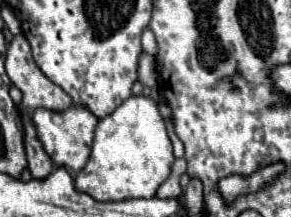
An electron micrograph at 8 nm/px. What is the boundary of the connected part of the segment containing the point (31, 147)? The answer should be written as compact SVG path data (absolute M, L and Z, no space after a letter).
M24 115L24 127L26 127L24 145L26 145L26 155L28 155L28 169L30 169L30 173L32 173L34 179L44 179L44 175L50 175L52 169L54 169L52 161L46 155L46 151L42 149L40 141L36 139L34 127L32 127L28 115Z

